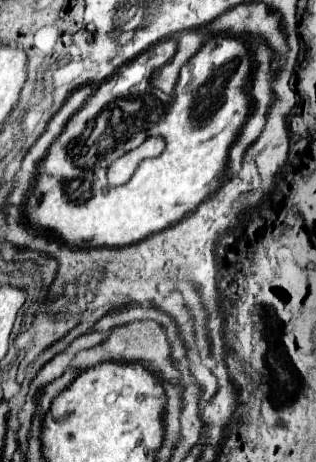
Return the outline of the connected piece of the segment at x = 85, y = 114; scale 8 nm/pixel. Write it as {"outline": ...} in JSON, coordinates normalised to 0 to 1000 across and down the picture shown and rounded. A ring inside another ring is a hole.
{"outline":[[[506,93],[437,119],[430,128],[392,136],[348,171],[335,171],[272,219],[272,227],[215,262],[196,292],[158,318],[158,331],[120,357],[114,405],[95,413],[82,435],[89,483],[171,496],[215,530],[310,530],[310,535],[392,535],[437,526],[481,504],[519,500],[538,487],[557,487],[595,461],[608,461],[652,426],[684,418],[709,387],[722,361],[722,331],[696,340],[690,301],[671,301],[671,275],[639,284],[633,275],[582,275],[576,245],[532,245],[538,214],[500,206],[500,193],[475,184],[481,149],[468,141],[468,115],[506,115]],[[506,292],[525,301],[525,327],[513,340],[481,348],[449,348],[443,366],[418,379],[399,400],[354,405],[335,392],[335,361],[367,340],[437,318],[462,297]]]}

